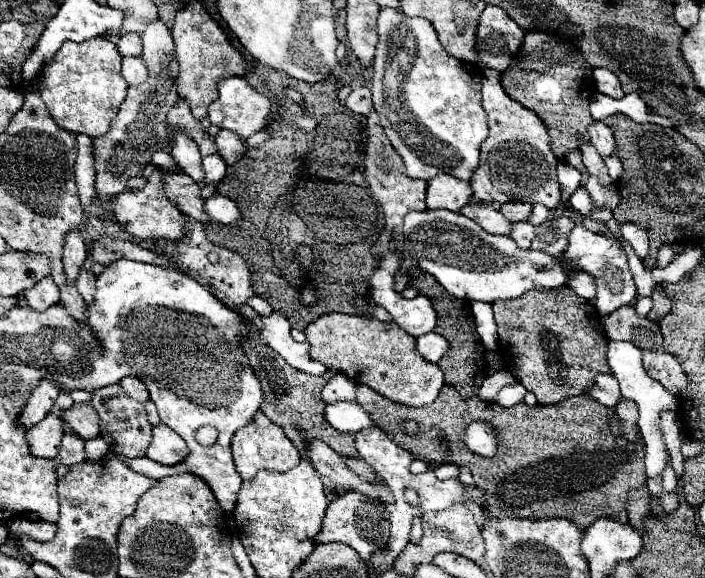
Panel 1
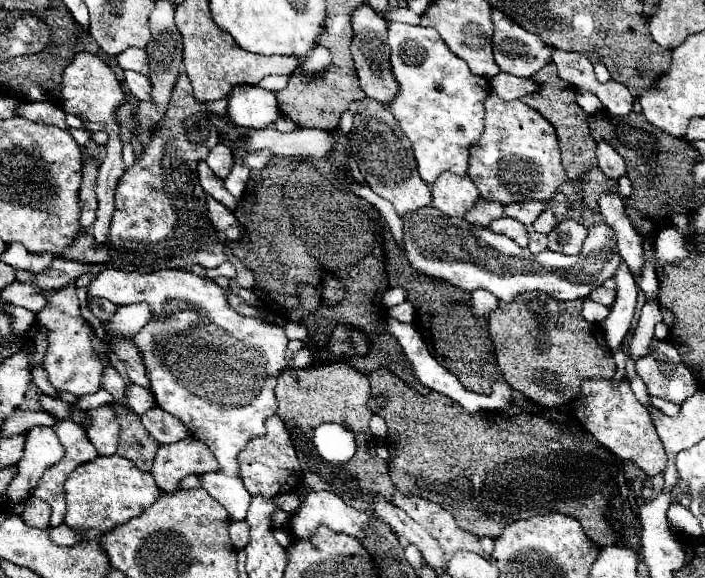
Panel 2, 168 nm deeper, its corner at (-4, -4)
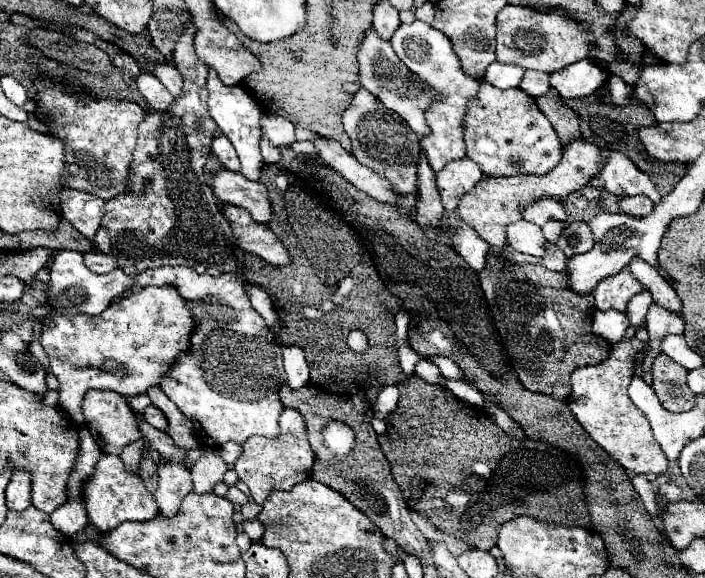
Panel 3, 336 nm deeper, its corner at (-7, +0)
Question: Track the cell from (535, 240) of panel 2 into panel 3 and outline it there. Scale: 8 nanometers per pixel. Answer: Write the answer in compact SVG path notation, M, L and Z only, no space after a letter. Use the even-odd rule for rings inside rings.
M546 243L546 257L542 259L542 265L550 271L566 271L566 255L560 253L560 249L554 243Z

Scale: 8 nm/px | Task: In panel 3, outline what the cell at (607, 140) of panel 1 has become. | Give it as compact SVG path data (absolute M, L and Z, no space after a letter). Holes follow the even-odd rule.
M612 151L608 155L606 165L600 171L600 179L604 183L604 189L616 197L646 195L654 203L660 201L660 193L652 183L652 179L618 151Z

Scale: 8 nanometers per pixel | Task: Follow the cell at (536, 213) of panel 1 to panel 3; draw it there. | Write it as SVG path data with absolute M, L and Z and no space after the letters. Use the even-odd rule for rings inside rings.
M554 219L548 221L548 223L542 227L544 237L546 237L546 241L550 241L550 243L556 243L556 241L558 241L562 229L564 229L564 223L562 223L562 221L554 221Z

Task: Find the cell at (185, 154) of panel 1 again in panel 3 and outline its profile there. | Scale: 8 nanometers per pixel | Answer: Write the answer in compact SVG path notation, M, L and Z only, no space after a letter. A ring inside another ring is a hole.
M222 169L212 177L212 189L220 201L244 207L258 223L266 225L270 221L272 209L264 183L250 181L242 173Z

